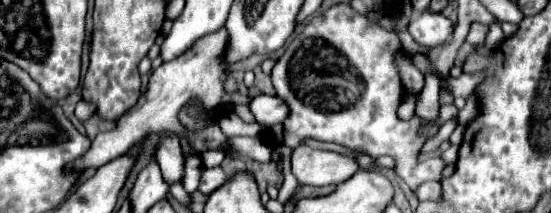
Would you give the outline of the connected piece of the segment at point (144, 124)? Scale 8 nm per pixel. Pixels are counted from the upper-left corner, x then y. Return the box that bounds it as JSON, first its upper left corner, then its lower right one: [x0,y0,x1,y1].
[64,29,252,175]

